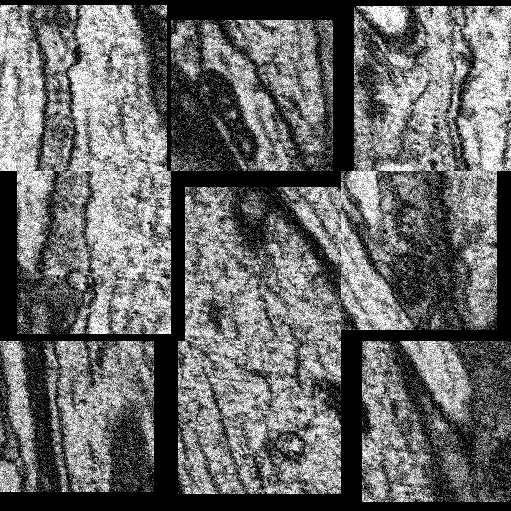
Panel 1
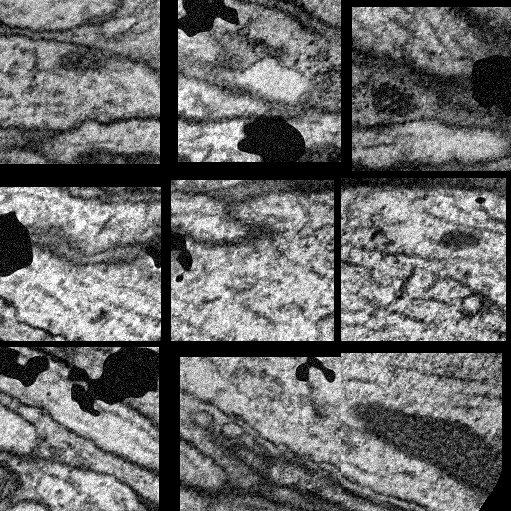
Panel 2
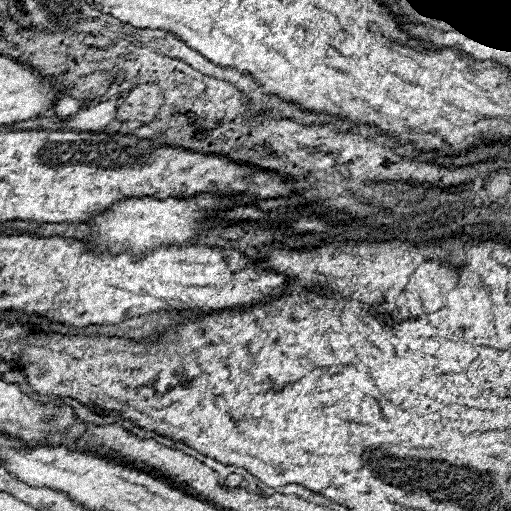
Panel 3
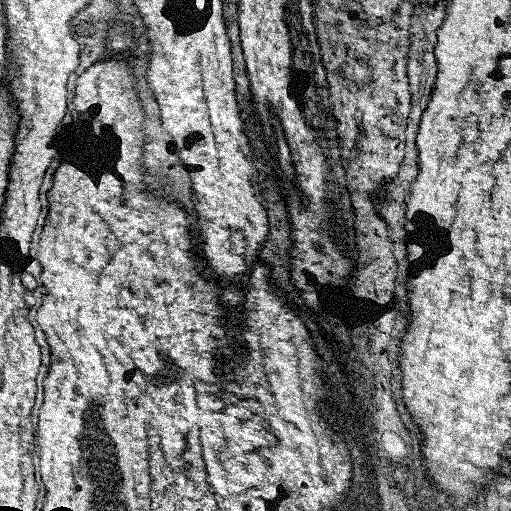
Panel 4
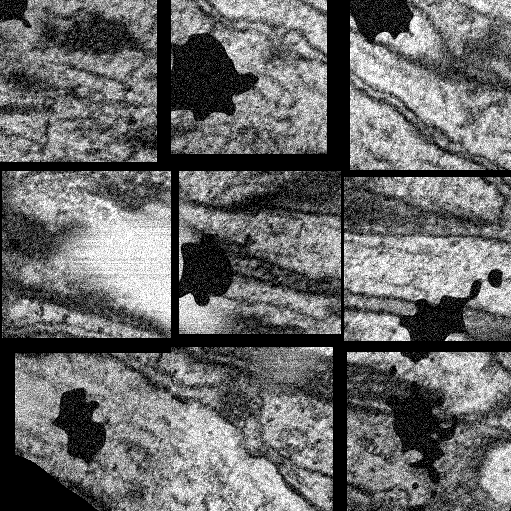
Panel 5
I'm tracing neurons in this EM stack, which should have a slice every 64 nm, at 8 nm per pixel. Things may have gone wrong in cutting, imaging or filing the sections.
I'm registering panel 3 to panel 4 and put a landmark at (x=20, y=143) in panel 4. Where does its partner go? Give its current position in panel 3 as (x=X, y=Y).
(x=93, y=453)

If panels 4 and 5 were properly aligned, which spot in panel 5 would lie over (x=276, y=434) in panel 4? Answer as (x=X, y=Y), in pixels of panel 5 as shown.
(x=68, y=191)

